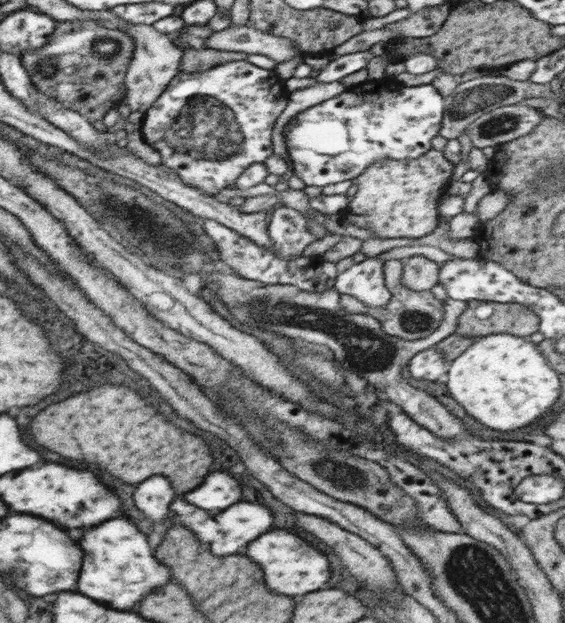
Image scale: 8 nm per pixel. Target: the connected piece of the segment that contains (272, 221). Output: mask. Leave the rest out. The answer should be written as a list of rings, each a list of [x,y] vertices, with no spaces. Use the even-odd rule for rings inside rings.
[[[278,205],[269,214],[267,227],[274,253],[283,259],[300,256],[309,244],[319,240],[306,226],[306,218],[295,208]]]

